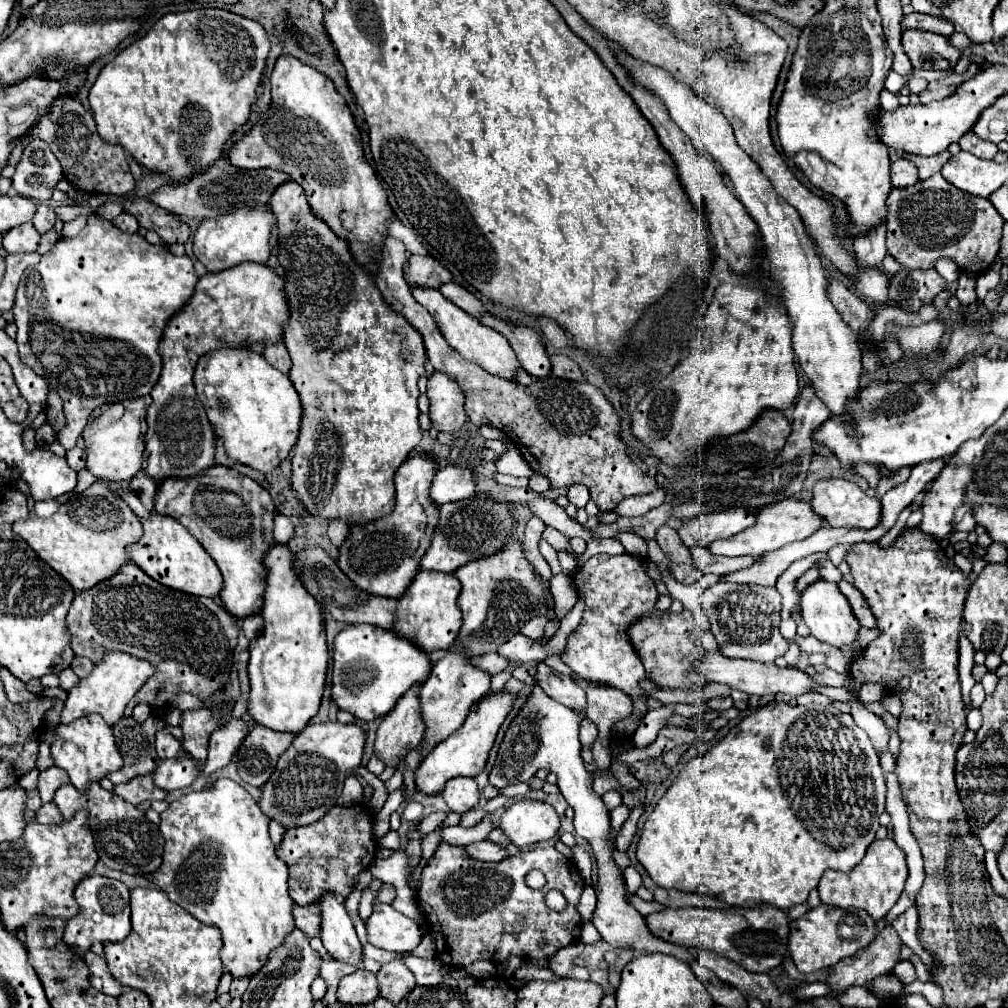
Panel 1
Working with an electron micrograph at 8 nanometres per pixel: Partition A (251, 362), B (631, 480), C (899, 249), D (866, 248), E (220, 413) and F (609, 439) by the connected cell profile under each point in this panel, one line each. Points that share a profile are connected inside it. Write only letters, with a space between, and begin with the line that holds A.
A E
B F
C
D

